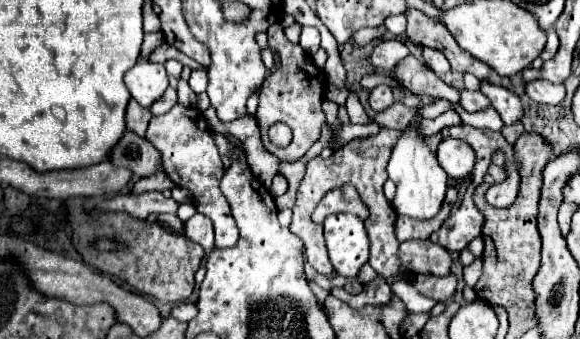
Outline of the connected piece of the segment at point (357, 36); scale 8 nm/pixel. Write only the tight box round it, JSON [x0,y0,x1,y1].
[353,25,386,47]

